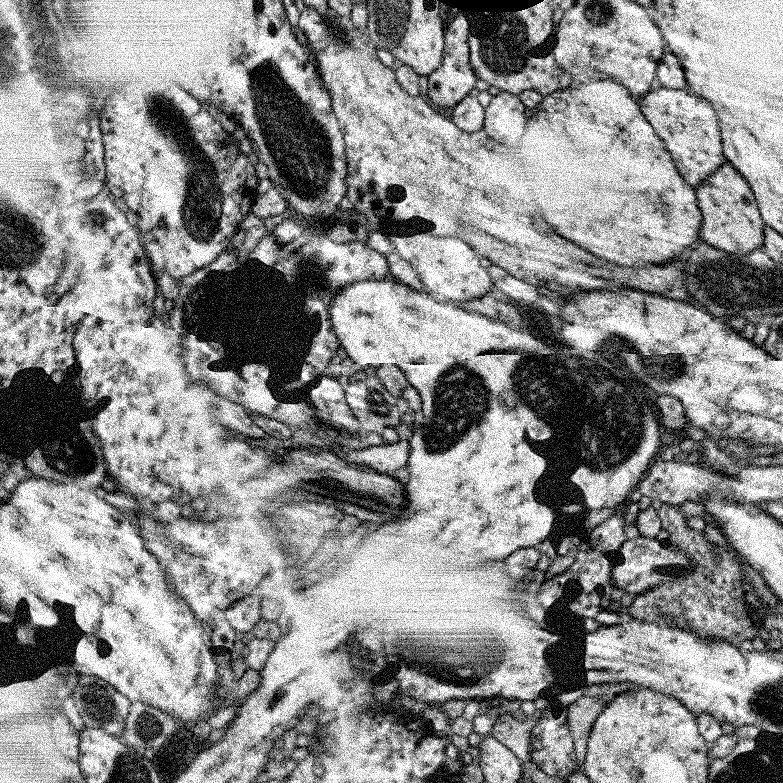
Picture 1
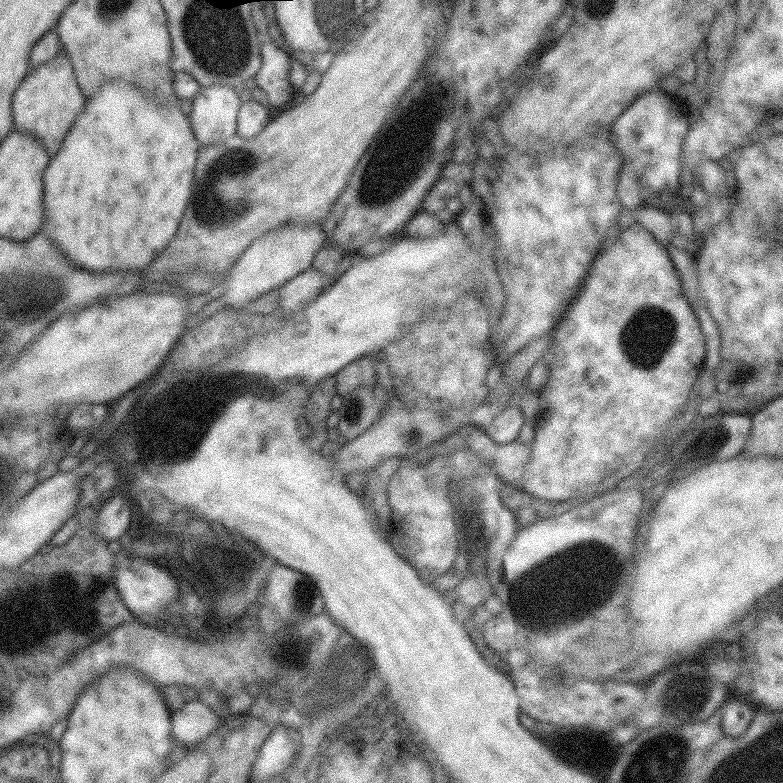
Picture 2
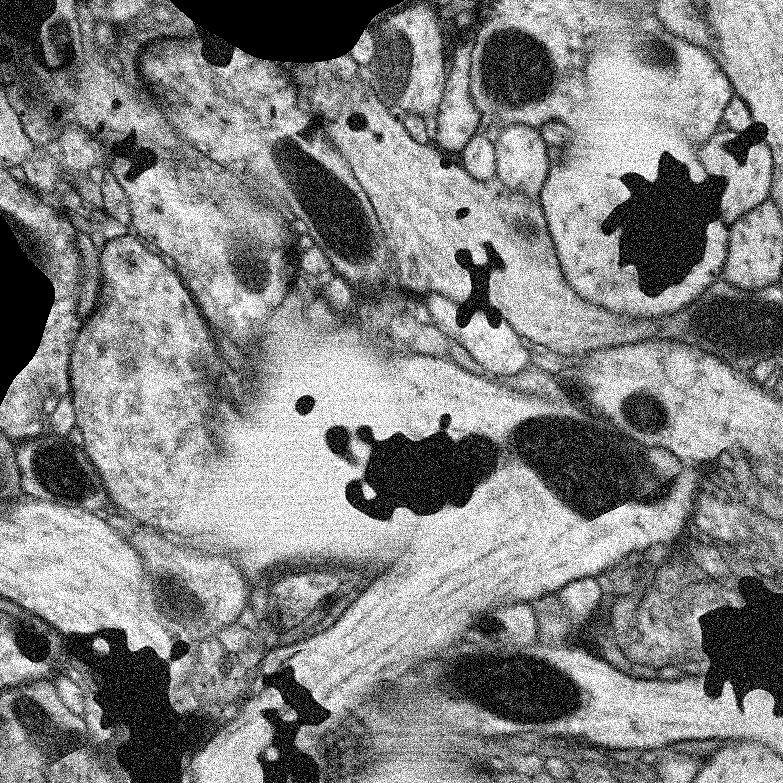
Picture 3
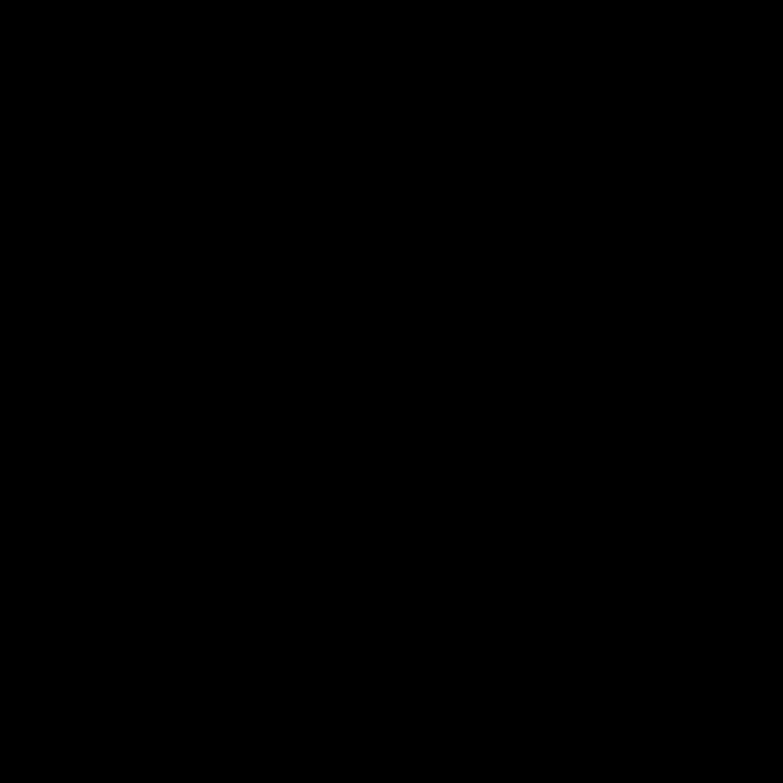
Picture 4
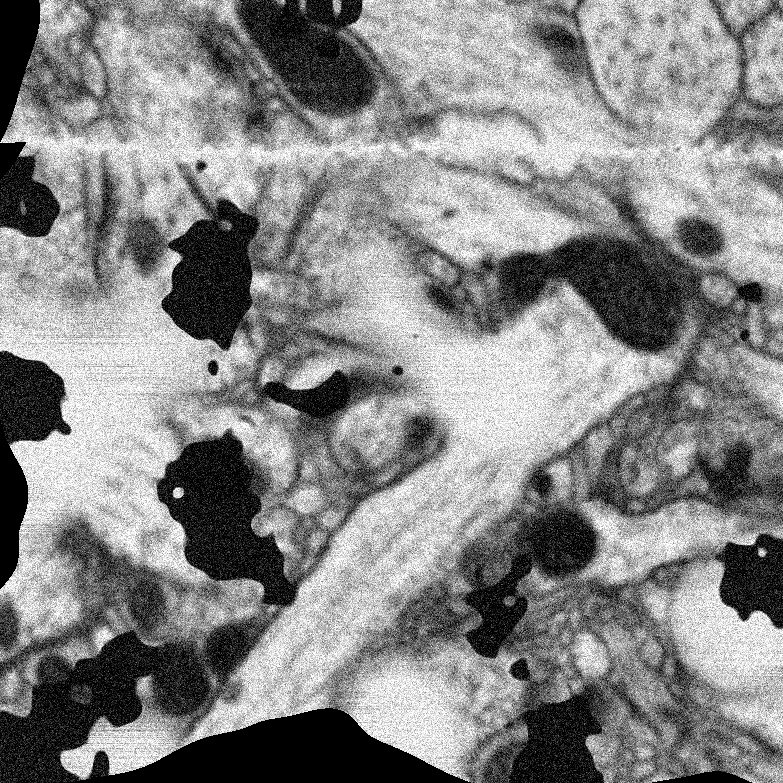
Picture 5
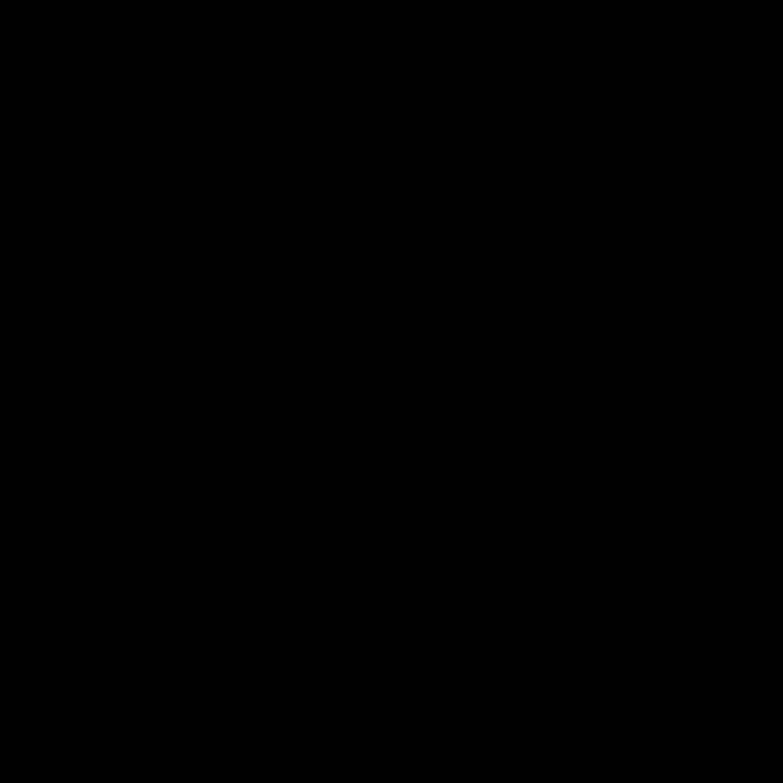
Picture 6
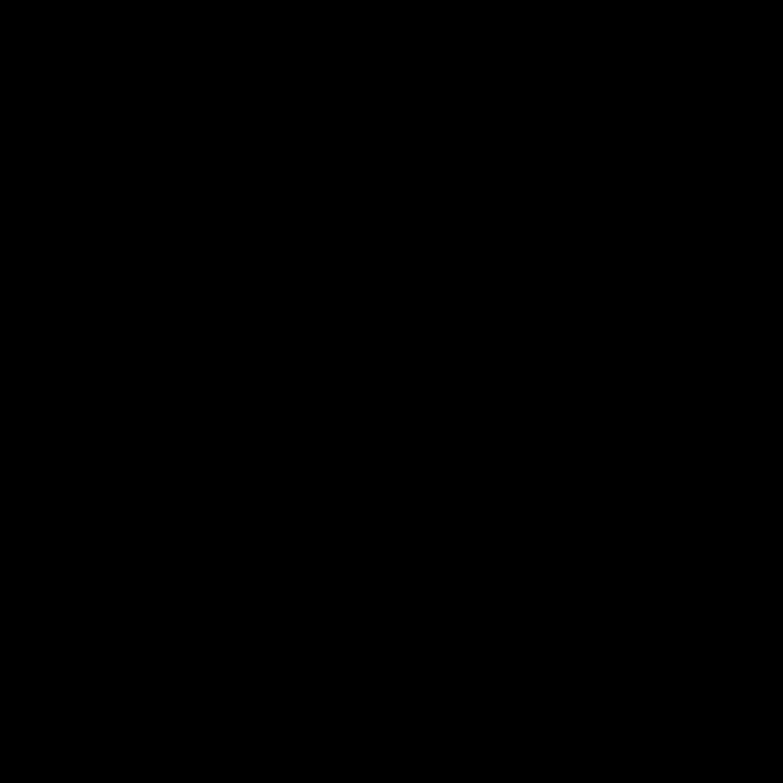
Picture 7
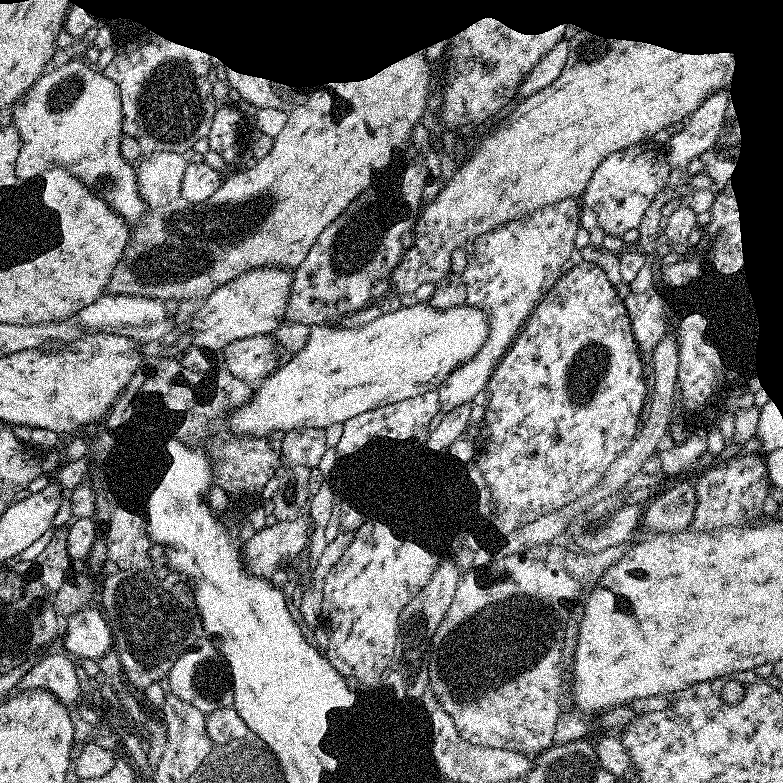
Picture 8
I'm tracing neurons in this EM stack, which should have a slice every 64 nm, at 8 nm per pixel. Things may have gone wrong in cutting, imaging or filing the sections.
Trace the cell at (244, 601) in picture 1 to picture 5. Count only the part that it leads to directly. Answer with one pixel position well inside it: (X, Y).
(306, 500)

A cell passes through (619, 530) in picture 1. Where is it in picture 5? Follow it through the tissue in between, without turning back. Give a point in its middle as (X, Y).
(648, 480)

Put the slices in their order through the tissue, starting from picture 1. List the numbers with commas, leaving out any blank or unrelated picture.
1, 3, 5, 2, 8

